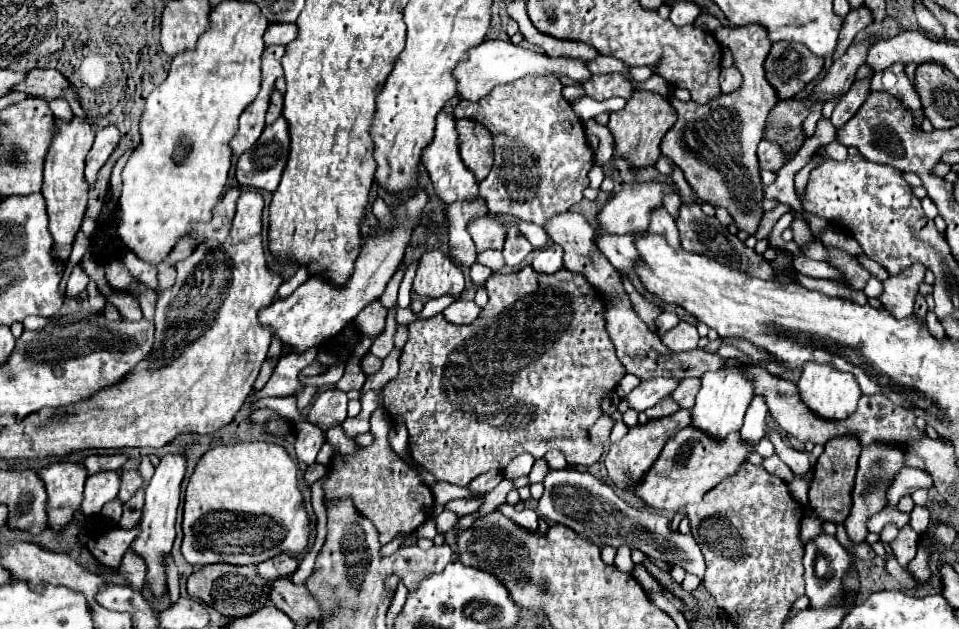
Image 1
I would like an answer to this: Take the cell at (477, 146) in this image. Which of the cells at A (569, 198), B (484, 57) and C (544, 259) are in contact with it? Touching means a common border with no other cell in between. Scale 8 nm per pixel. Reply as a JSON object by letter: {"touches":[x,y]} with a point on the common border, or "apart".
{"A":{"touches":[492,141]},"B":"apart","C":"apart"}

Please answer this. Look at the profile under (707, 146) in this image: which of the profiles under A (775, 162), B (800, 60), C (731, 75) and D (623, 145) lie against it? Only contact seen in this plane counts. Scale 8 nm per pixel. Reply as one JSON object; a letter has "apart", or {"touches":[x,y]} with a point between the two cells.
{"A":{"touches":[757,154]},"B":{"touches":[765,74]},"C":{"touches":[740,83]},"D":{"touches":[671,126]}}

